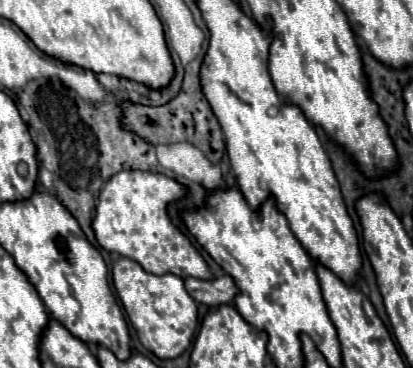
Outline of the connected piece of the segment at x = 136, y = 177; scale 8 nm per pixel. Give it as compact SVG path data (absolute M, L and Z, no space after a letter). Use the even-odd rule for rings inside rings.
M122 170L114 174L98 196L98 206L92 220L98 244L108 252L116 252L138 262L150 274L160 276L170 272L180 278L214 278L202 254L168 216L168 206L182 198L186 198L186 186L164 174L140 170Z

